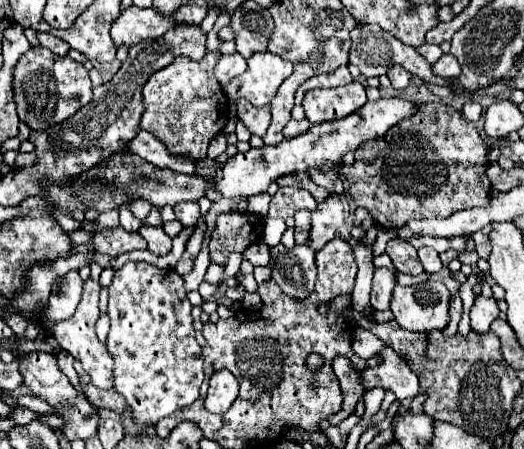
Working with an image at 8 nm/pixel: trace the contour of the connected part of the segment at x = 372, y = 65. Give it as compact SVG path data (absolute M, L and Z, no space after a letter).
M358 25L358 27L350 33L350 37L352 37L350 63L356 65L356 67L360 69L360 73L366 75L366 77L380 77L380 75L386 75L392 65L402 65L402 67L408 69L410 73L418 75L422 81L428 81L428 83L435 83L436 85L448 85L446 79L442 79L442 77L438 77L438 75L432 75L430 63L428 63L426 59L422 59L422 55L418 55L414 47L402 45L402 41L398 41L392 33L386 33L386 31L380 29L378 25Z

